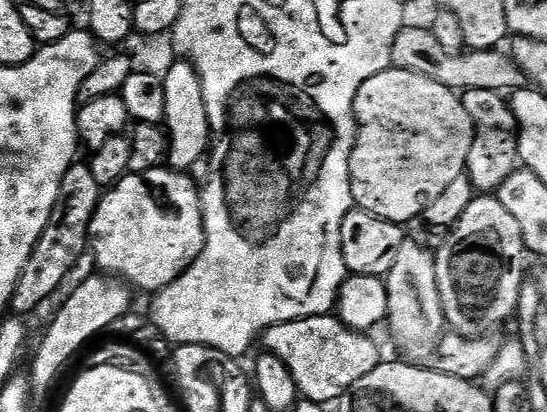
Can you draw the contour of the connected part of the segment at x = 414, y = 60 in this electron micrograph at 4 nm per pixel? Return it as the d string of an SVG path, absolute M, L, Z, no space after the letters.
M411 25L403 27L399 35L395 35L395 47L391 47L392 68L415 71L415 75L427 75L435 79L435 83L443 83L443 87L462 94L467 91L495 91L509 95L526 84L521 68L508 52L501 53L500 48L474 49L451 55L435 39L432 28L420 29L417 25Z

